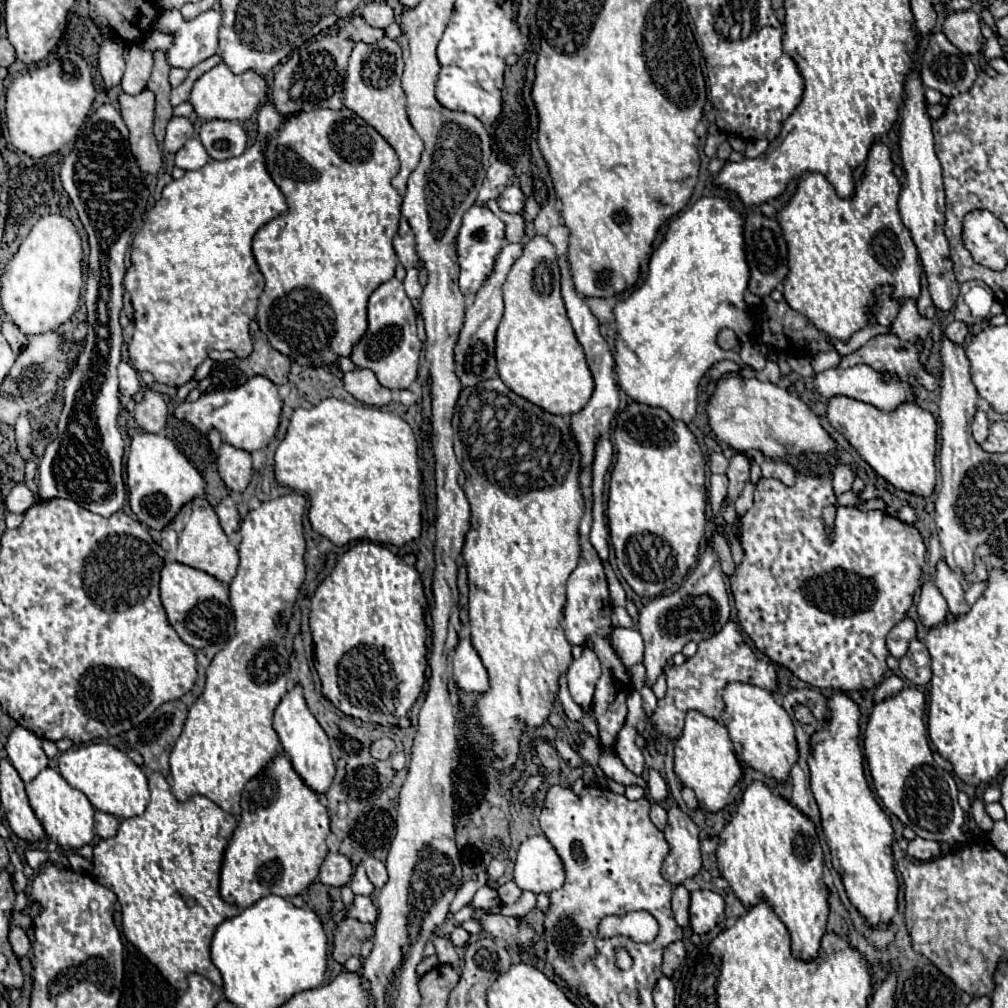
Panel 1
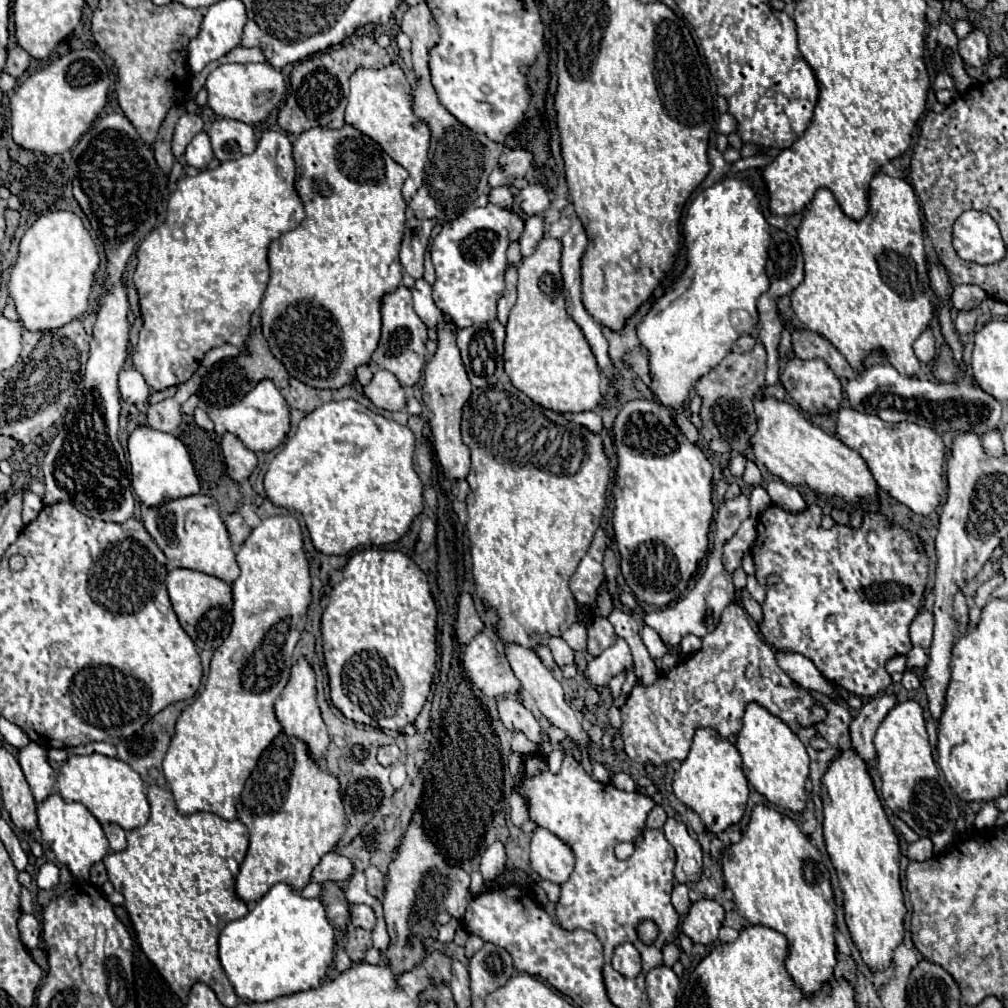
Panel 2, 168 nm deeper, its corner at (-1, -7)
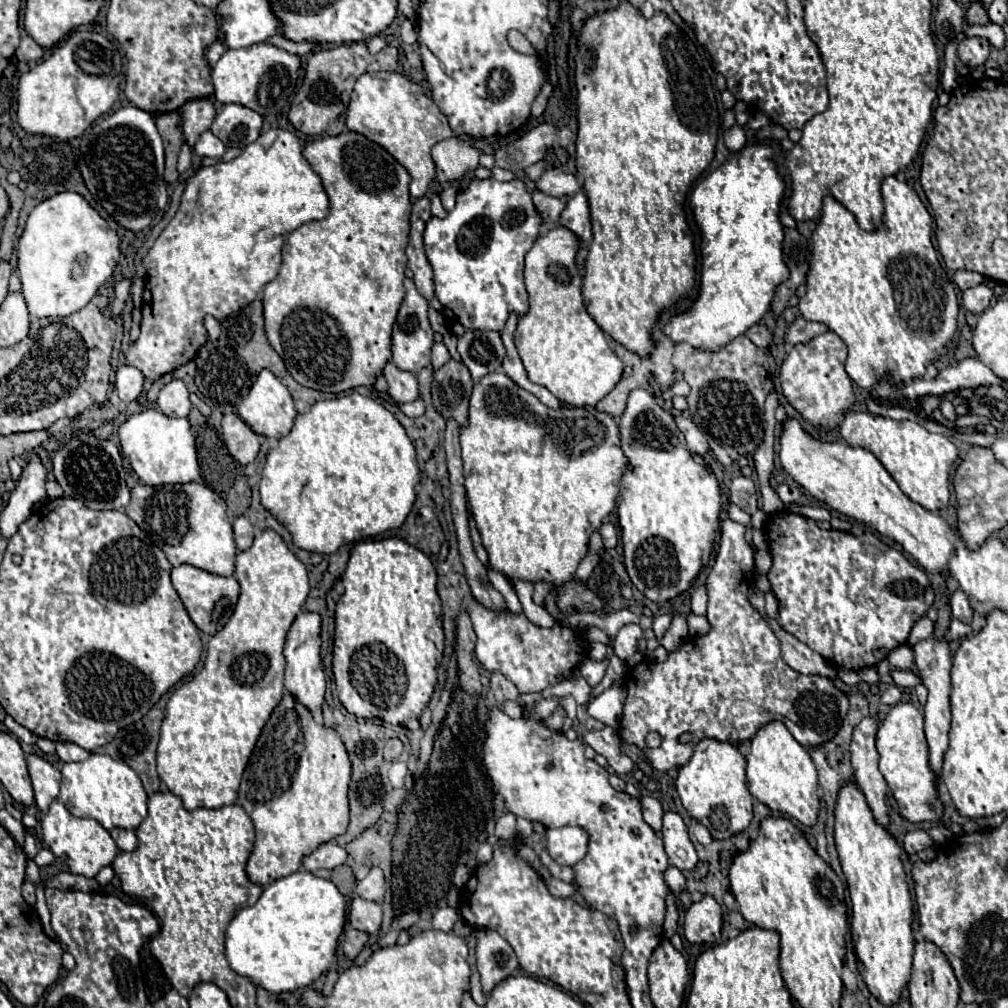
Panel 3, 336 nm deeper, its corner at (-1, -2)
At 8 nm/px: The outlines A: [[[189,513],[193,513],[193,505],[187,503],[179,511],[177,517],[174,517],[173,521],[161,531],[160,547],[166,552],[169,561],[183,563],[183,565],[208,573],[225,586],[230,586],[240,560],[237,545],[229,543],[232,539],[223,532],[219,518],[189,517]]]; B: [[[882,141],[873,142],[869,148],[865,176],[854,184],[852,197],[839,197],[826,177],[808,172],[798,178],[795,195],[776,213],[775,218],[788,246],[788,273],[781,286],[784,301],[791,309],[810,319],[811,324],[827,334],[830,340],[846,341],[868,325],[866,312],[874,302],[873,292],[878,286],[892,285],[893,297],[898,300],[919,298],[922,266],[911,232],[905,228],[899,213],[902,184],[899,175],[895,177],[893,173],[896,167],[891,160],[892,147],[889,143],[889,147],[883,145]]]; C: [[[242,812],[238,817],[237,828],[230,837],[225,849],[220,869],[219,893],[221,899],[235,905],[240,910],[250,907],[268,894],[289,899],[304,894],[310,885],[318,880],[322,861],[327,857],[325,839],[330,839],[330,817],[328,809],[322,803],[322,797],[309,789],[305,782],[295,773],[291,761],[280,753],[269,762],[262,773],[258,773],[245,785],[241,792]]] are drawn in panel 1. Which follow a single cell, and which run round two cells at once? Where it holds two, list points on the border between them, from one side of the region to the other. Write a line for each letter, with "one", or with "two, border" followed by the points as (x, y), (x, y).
A: one
B: one
C: one

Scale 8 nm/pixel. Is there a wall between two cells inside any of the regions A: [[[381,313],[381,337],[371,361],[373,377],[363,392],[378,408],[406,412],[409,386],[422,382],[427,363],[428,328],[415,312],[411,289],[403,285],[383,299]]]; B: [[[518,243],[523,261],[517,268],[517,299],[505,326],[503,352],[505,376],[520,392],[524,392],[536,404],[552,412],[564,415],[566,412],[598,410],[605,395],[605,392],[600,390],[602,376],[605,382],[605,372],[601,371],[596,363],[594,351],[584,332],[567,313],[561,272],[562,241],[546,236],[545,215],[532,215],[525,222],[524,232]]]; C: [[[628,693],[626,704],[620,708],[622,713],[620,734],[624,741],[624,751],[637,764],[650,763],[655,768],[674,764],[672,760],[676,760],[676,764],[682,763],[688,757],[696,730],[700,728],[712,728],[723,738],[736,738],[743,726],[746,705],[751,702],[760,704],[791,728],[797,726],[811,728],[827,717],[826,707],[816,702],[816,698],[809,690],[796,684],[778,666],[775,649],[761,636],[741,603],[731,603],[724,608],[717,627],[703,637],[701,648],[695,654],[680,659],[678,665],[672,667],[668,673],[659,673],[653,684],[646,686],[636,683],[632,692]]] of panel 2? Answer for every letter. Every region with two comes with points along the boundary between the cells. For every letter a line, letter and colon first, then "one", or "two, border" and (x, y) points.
A: two, border (374, 367), (379, 366), (388, 370), (407, 390)
B: two, border (546, 236), (537, 244), (533, 252), (523, 258)
C: one

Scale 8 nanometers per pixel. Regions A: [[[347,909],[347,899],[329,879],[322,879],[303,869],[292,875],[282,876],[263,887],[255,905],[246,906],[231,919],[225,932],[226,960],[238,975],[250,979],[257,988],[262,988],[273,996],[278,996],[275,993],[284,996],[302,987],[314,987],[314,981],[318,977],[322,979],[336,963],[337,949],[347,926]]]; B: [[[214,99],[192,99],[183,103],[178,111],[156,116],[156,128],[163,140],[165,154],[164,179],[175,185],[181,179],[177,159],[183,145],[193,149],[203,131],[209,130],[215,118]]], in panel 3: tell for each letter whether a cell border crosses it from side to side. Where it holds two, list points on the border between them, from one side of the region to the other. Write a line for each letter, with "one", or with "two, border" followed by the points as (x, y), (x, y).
A: one
B: two, border (178, 111), (179, 125), (184, 144)

